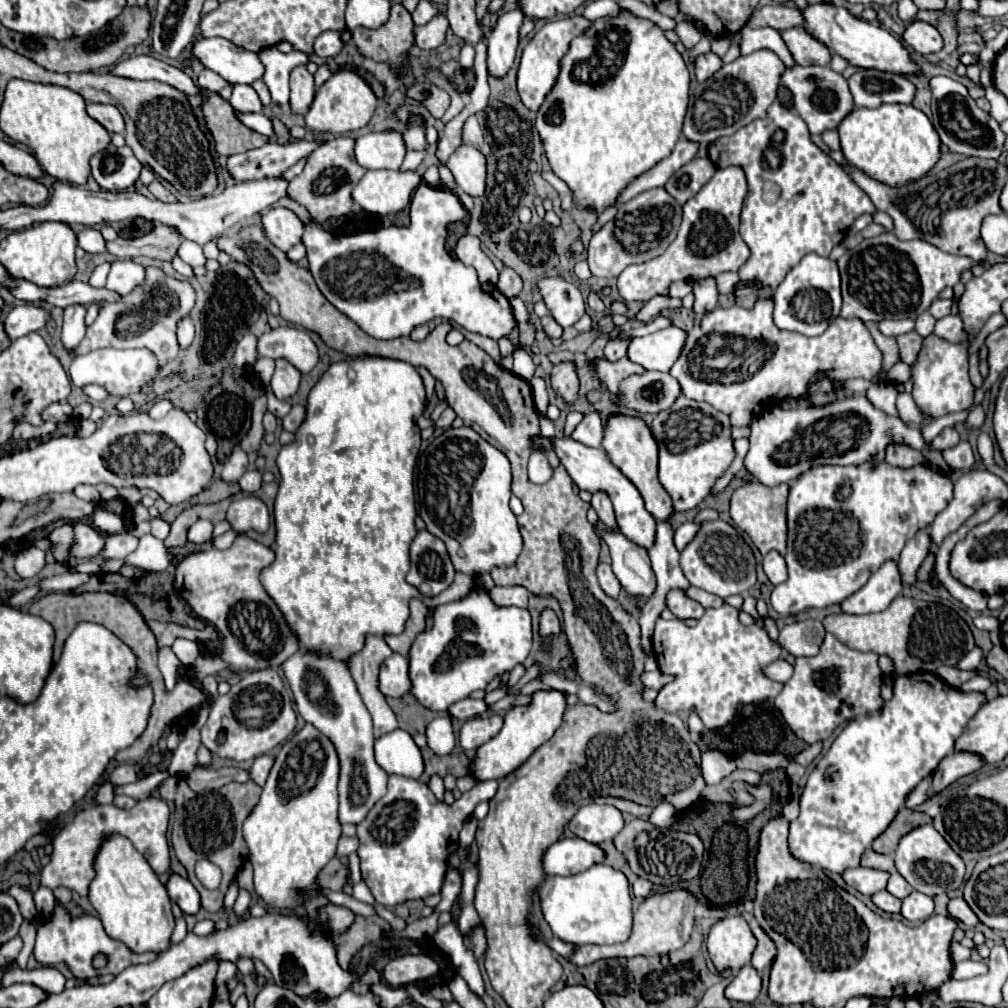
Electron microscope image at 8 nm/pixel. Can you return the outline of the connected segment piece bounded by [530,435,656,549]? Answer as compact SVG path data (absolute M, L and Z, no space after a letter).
M536 435L530 441L534 451L556 451L560 463L564 465L564 469L568 471L568 475L572 477L572 481L580 487L586 489L590 493L596 491L606 491L608 497L612 499L614 505L614 513L616 513L616 525L620 529L620 533L630 539L632 543L650 549L654 545L654 537L656 537L656 519L646 511L644 507L644 499L638 493L638 489L620 473L618 467L612 465L612 461L608 459L604 449L594 449L588 445L580 445L578 441L572 439L558 439L558 437L544 437L544 435Z

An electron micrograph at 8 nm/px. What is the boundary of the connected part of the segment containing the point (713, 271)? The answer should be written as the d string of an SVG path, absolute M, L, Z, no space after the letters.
M740 167L716 169L714 177L696 193L696 197L684 203L684 219L678 237L672 245L652 261L630 265L618 277L618 293L624 301L650 301L656 293L668 295L668 287L674 281L700 281L704 277L716 277L722 271L738 271L750 257L750 249L738 233L740 209L746 197L746 175Z

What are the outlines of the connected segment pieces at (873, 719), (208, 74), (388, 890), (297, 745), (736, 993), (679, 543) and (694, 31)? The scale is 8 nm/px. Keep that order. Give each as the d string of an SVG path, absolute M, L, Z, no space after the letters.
M932 673L898 675L892 689L894 697L882 705L882 711L862 719L852 719L808 775L800 797L800 817L790 823L788 843L794 857L834 873L858 867L862 853L880 833L886 831L898 809L906 803L908 793L930 775L948 753L954 751L954 743L966 723L986 703L984 693L960 691Z
M204 69L198 77L198 85L204 87L204 89L210 89L210 91L222 91L226 85L230 85L228 81L224 81L218 73L210 71L210 69Z
M390 775L388 793L370 809L368 817L358 825L360 839L360 871L372 891L376 903L398 905L408 899L426 899L440 893L448 857L458 849L458 833L462 823L472 817L478 803L496 795L498 781L482 781L462 793L452 805L438 801L430 787L418 779Z
M304 725L290 741L286 741L280 753L274 759L272 771L266 779L260 801L254 805L250 815L244 819L244 841L250 849L250 863L254 865L254 887L256 893L274 907L282 907L286 911L294 911L300 901L298 891L306 891L308 895L318 893L316 875L320 869L336 855L336 843L340 839L340 823L338 823L338 773L340 761L336 757L336 749L328 737L324 737L314 725Z
M744 965L740 973L734 977L734 981L726 987L726 997L730 1001L742 1001L742 1003L752 1003L762 987L762 977L752 965Z
M692 521L682 523L682 525L676 529L676 535L674 535L674 545L676 545L676 549L682 551L682 549L694 539L694 535L698 533L698 529L700 529L698 523L692 523Z
M676 21L674 31L676 31L676 35L680 37L680 41L688 49L692 48L692 45L703 36L703 31L698 29L694 23L688 23L688 21Z

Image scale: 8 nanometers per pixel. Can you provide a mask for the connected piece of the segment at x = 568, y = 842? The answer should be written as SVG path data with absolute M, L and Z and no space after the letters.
M580 837L558 839L544 853L544 871L548 875L576 875L604 861L604 851Z

